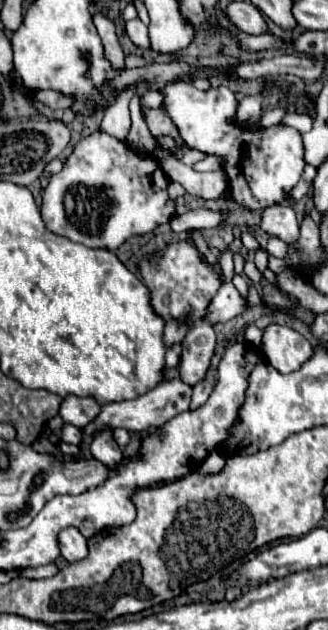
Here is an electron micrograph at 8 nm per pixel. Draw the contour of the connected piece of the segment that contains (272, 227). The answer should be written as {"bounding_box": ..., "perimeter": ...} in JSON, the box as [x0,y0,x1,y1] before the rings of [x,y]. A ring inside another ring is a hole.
{"bounding_box":[261,204,299,244],"perimeter":[[[287,204],[269,206],[261,218],[261,228],[271,236],[281,238],[285,244],[293,244],[299,238],[299,222],[293,208]]]}

